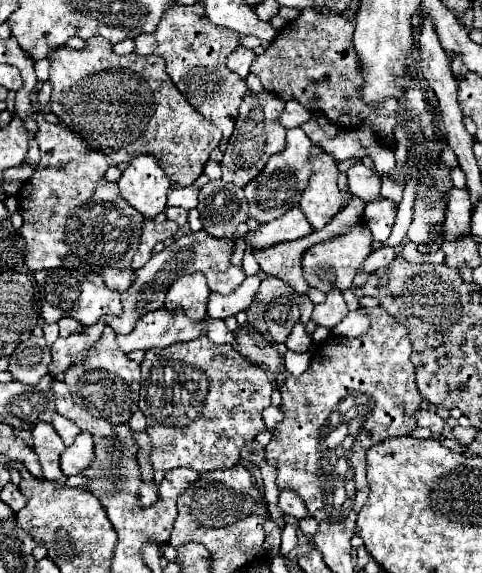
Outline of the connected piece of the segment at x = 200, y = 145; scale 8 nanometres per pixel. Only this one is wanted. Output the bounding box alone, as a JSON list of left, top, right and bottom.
[48,36,222,188]

